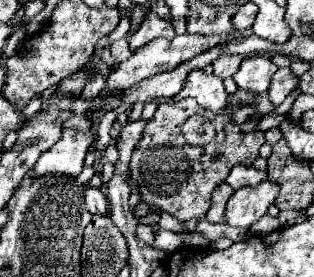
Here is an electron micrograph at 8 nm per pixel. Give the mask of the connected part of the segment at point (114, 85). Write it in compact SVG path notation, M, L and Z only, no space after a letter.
M246 28L242 32L232 32L232 34L226 34L226 36L198 36L198 34L182 34L182 36L174 36L172 40L166 40L166 38L156 38L152 40L150 44L146 44L144 48L140 48L138 52L134 52L126 62L122 62L116 70L112 70L108 74L108 80L106 80L106 92L122 92L154 74L160 74L160 72L170 72L174 70L178 64L182 64L184 60L190 60L214 46L222 46L222 44L228 44L232 40L240 40L240 38L250 38L254 32L252 28Z

